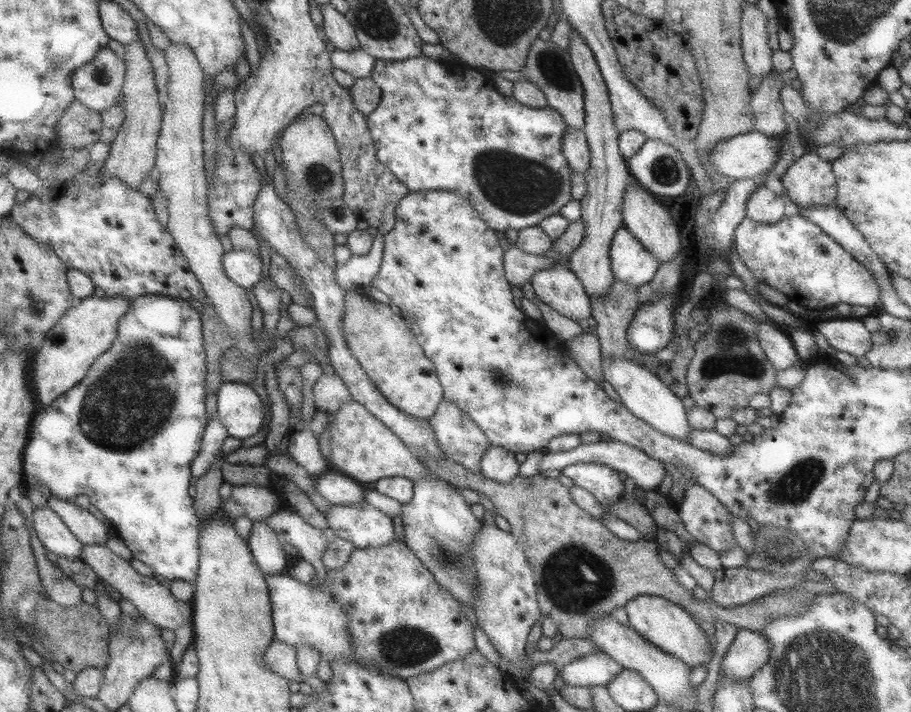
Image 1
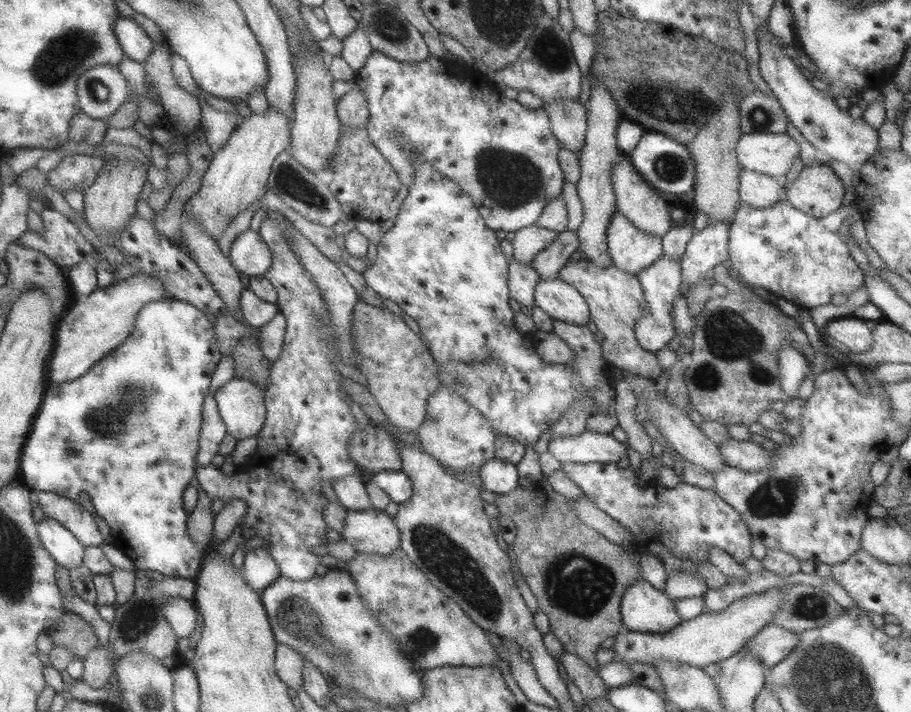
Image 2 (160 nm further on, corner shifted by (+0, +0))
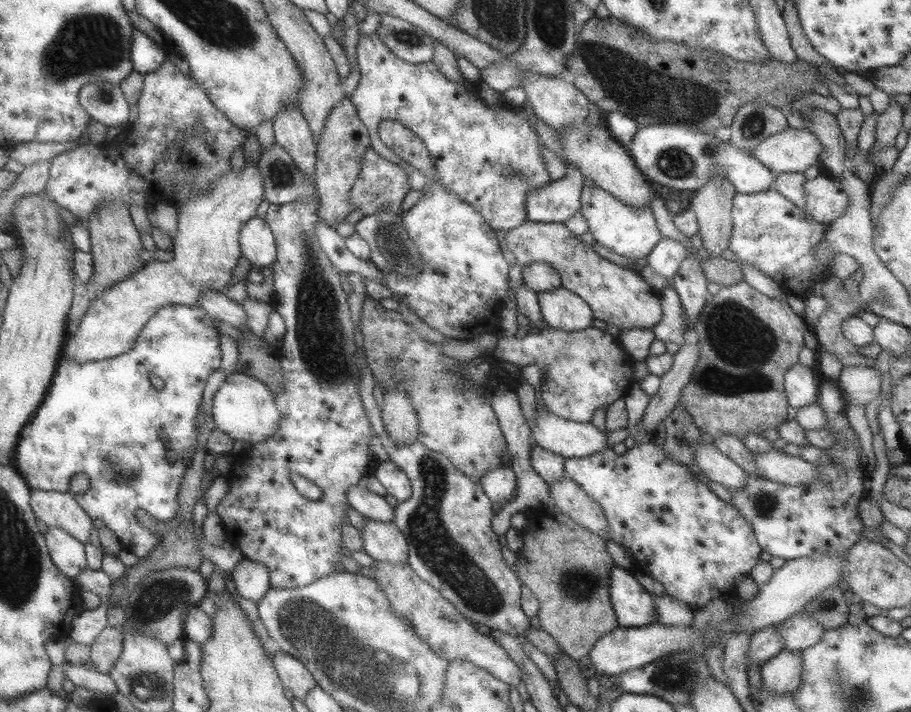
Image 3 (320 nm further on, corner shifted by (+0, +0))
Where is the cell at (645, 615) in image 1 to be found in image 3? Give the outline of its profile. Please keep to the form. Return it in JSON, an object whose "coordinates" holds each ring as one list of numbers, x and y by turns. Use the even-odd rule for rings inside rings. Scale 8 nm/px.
{"coordinates":[[616,565,609,577,611,601,620,625,641,627,656,621,654,597,634,578,634,570]]}

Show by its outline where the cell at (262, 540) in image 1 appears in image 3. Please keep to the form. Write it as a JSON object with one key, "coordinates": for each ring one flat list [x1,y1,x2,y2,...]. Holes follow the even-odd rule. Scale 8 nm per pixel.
{"coordinates":[[248,558,236,563,231,576,240,596,256,604,271,589,268,567]]}

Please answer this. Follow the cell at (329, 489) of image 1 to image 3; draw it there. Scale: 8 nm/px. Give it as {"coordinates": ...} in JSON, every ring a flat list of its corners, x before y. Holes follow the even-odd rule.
{"coordinates":[[363,481,356,486,351,486,347,495,351,507,365,519,393,522,395,507,384,499,385,496,380,496,366,488]]}

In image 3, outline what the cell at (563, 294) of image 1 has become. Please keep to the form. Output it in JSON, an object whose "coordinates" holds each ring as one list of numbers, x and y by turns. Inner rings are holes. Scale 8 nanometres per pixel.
{"coordinates":[[567,288,541,292,538,300,543,320,550,328,570,333,593,326,595,316,591,306]]}

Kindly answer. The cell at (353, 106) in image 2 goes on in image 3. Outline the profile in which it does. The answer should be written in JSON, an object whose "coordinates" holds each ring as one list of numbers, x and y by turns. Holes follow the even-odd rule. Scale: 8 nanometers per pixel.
{"coordinates":[[348,96,345,97,327,114,324,130,316,136,317,161,315,168,316,196,319,197,319,222,330,228,344,222,347,216,355,209,350,202,350,189,354,186,362,166,362,157,369,149,371,140,368,128,362,124,356,107]]}

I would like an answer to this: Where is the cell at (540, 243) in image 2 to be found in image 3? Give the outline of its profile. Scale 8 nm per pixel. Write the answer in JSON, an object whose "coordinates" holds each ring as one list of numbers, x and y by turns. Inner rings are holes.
{"coordinates":[[526,219,520,226,507,229,504,238,506,248,514,253,517,260,514,268,512,268,512,280,522,280,520,265,526,266,534,262,546,263,560,273,562,287,581,296,591,306,595,318,603,320,608,326,616,325,620,334,624,334,626,330,633,328,652,328,662,320,661,294,646,283,638,272,629,268,622,268,600,256,594,247,572,234,565,223,545,223]]}

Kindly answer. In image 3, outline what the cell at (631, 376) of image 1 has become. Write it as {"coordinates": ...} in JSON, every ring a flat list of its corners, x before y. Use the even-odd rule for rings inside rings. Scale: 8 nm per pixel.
{"coordinates":[[697,442,695,462,693,463,706,474,710,481,716,482,729,490,742,490,746,485,746,474,733,460,718,450,714,443]]}

